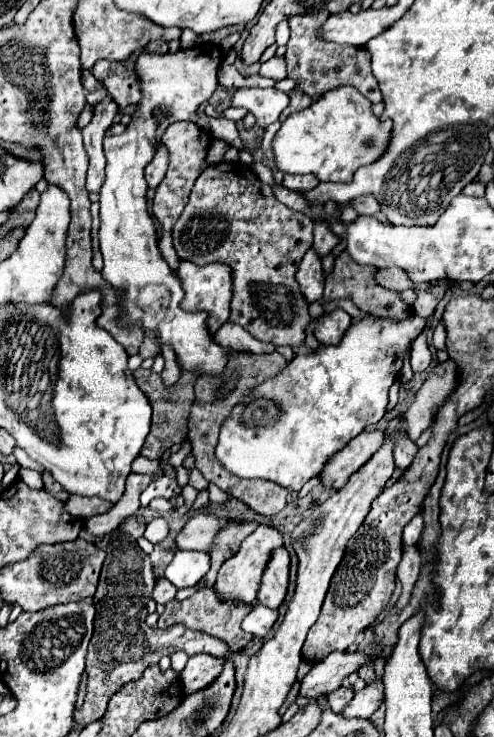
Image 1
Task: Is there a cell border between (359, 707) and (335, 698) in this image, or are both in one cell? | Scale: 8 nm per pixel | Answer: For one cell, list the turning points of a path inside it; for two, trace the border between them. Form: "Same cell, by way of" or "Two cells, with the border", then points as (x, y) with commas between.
Two cells, with the border (340, 715), (341, 711), (353, 700), (354, 693)

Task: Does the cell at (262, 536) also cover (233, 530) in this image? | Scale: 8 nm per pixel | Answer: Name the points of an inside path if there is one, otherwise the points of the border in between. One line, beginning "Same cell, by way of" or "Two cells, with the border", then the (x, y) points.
Two cells, with the border (214, 588), (221, 565), (224, 565), (239, 551), (241, 543), (255, 531), (258, 524)

